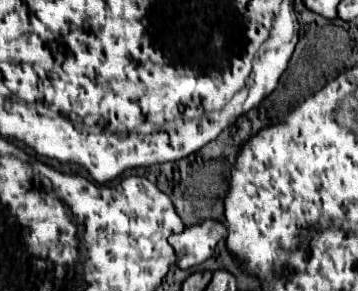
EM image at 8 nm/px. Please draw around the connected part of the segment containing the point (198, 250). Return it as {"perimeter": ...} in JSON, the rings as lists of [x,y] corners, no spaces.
{"perimeter":[[[204,220],[200,224],[184,228],[180,234],[172,234],[168,242],[174,246],[176,264],[182,270],[194,268],[214,254],[216,244],[226,236],[226,226],[220,220]]]}

